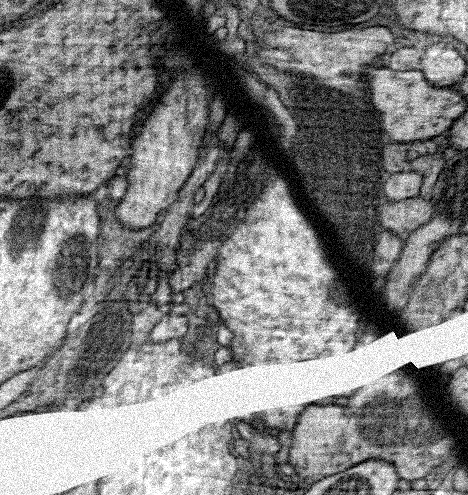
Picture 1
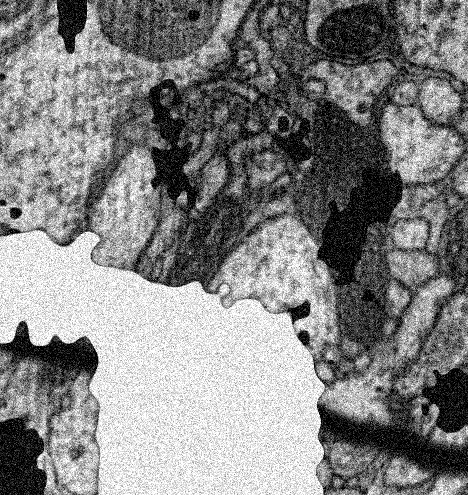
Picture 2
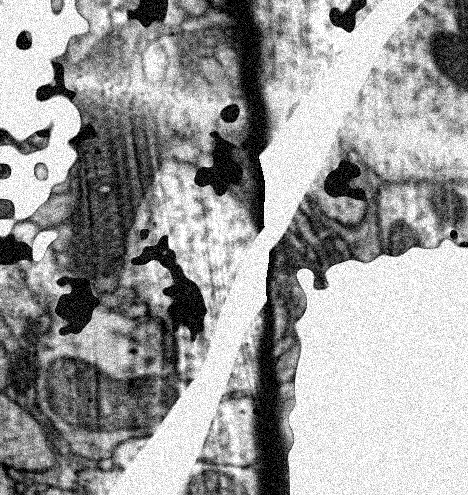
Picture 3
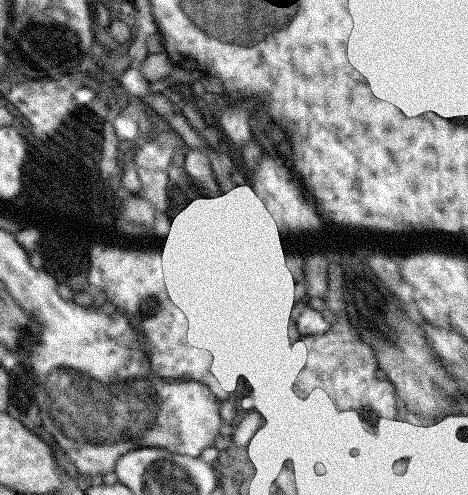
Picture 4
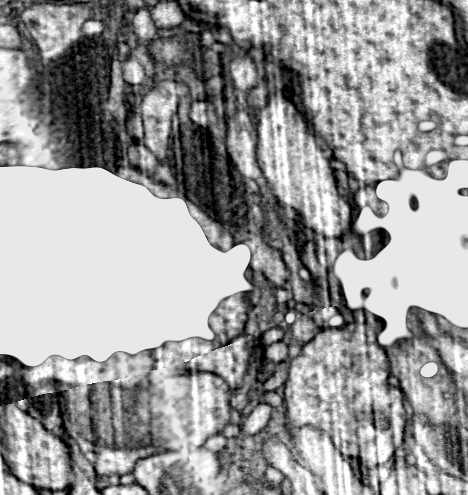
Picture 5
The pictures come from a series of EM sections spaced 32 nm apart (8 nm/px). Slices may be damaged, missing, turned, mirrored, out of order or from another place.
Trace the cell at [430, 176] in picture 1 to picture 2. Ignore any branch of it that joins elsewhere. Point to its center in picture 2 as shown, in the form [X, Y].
[435, 214]

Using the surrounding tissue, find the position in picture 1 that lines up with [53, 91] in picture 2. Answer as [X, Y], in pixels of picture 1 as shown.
[92, 41]

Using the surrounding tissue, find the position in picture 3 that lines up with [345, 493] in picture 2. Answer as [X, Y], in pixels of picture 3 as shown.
[98, 474]

